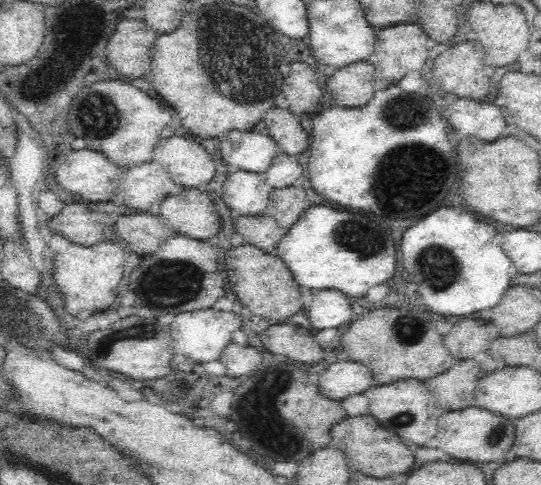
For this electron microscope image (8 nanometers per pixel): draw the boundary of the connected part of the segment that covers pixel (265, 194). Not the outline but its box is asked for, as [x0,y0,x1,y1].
[219,169,270,216]

